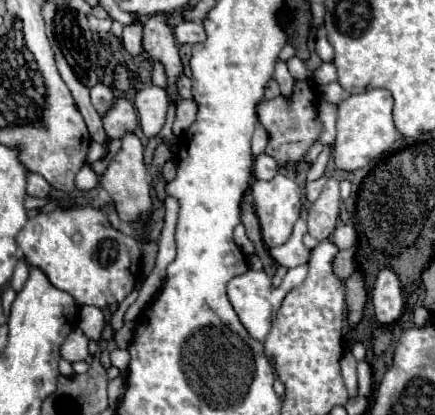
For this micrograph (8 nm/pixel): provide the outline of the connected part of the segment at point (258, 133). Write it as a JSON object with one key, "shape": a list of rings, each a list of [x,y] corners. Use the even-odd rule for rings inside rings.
{"shape":[[[258,123],[258,125],[256,125],[256,131],[254,131],[254,137],[252,137],[252,153],[254,153],[254,155],[260,155],[260,153],[266,149],[266,143],[268,143],[268,133],[266,133],[266,129],[262,129],[262,125]]]}

